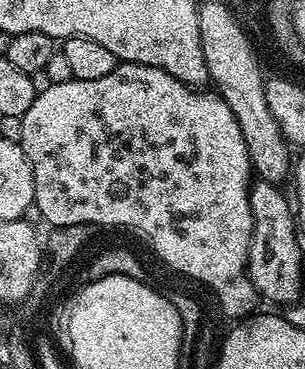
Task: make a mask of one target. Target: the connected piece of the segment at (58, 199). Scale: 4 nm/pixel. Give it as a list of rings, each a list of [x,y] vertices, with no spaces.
[[[117,62],[114,73],[106,73],[106,77],[98,77],[95,81],[82,81],[72,78],[65,83],[48,83],[37,94],[34,105],[26,109],[26,113],[20,116],[22,125],[22,137],[20,148],[26,153],[26,157],[32,166],[34,177],[35,207],[40,211],[40,219],[48,222],[49,228],[65,227],[66,225],[78,225],[79,223],[97,223],[100,226],[110,225],[115,229],[129,227],[132,231],[144,235],[146,242],[152,246],[152,251],[168,267],[173,267],[180,275],[188,279],[197,279],[208,287],[216,290],[216,299],[224,310],[224,315],[231,321],[243,321],[257,314],[262,297],[254,289],[254,285],[248,280],[248,254],[250,253],[250,237],[254,229],[254,217],[250,209],[250,197],[248,188],[254,182],[252,162],[246,149],[246,141],[242,139],[242,129],[238,127],[238,121],[234,113],[230,113],[230,105],[222,96],[209,93],[207,90],[188,86],[187,83],[170,77],[162,69],[154,69],[150,65],[138,65],[137,63]]]

